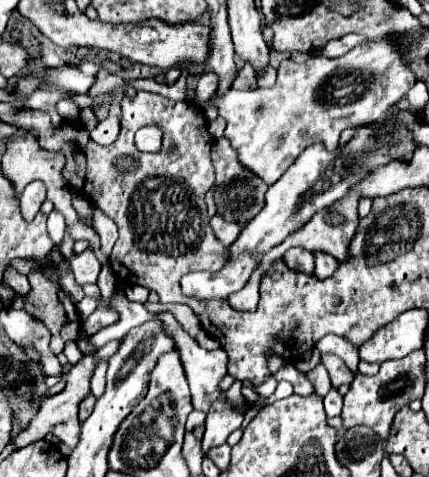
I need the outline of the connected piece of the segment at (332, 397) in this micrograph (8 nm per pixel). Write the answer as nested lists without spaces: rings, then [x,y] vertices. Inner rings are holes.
[[[331,388],[329,394],[325,396],[327,416],[339,416],[339,414],[341,414],[341,406],[343,406],[343,396],[339,394],[337,388]]]

